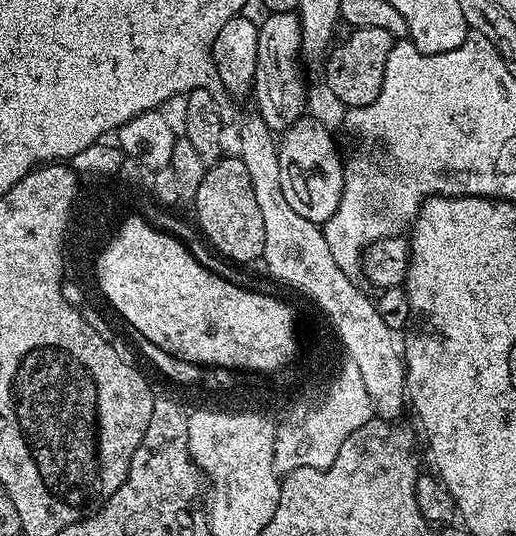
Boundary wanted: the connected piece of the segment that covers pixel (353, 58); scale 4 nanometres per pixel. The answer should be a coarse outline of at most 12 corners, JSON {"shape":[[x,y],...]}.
{"shape":[[354,28],[325,59],[326,86],[343,107],[380,94],[396,39]]}

